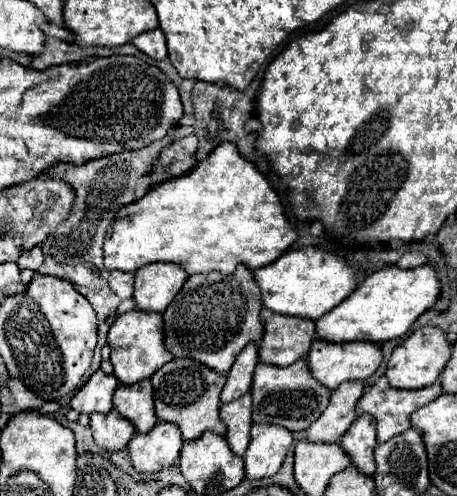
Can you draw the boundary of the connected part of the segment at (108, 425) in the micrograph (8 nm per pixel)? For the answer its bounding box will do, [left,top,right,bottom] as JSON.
[90,410,136,452]

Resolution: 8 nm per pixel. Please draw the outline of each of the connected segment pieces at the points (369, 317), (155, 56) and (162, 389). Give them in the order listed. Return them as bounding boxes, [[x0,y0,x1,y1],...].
[[316,266,440,344],[132,28,168,60],[152,358,226,440]]

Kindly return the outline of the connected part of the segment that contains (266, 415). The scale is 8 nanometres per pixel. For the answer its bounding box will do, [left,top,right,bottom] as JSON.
[250,360,330,432]

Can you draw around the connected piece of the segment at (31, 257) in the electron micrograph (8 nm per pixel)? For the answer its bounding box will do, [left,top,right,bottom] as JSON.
[16,246,44,272]

